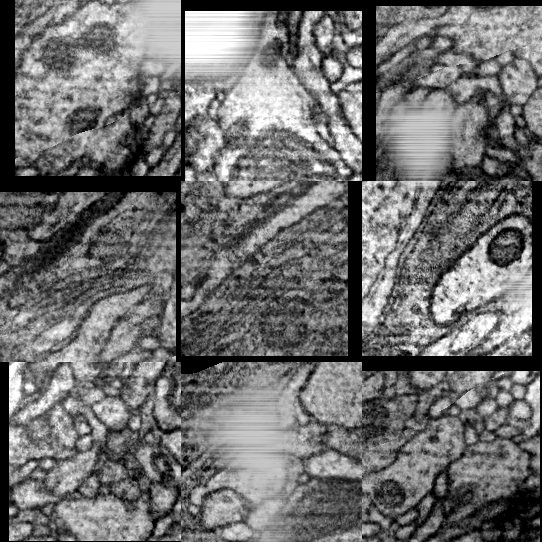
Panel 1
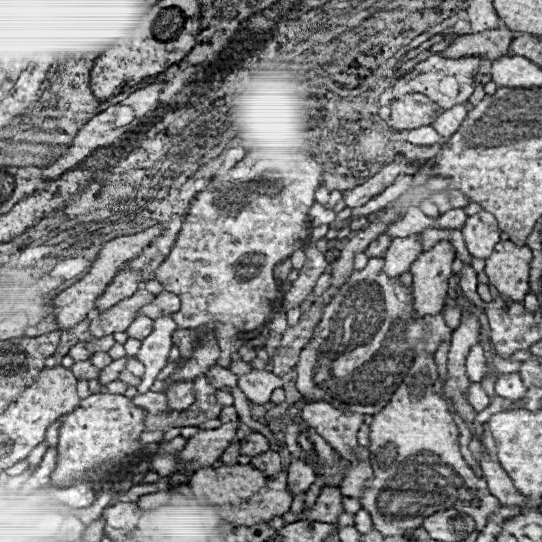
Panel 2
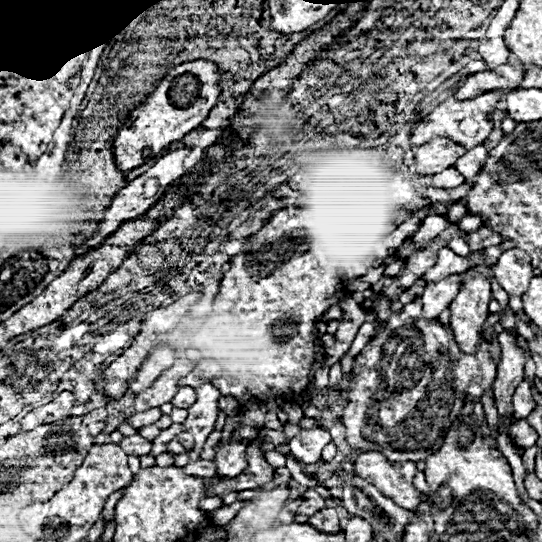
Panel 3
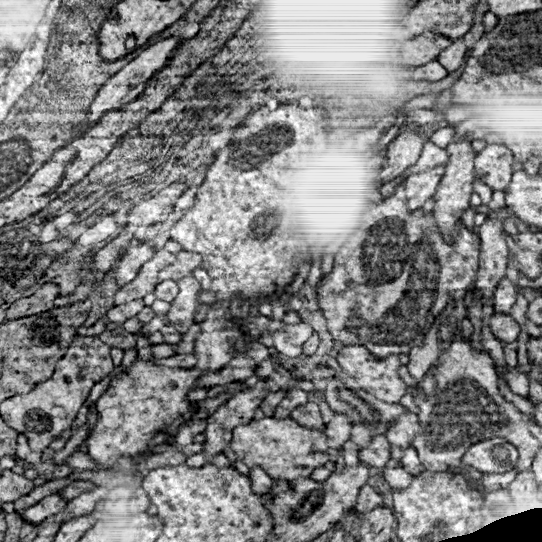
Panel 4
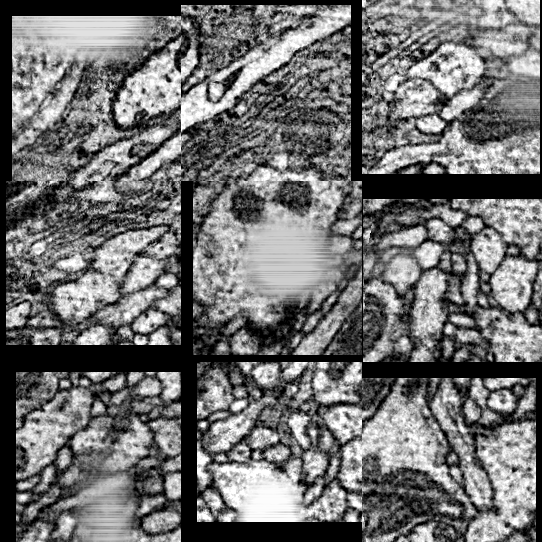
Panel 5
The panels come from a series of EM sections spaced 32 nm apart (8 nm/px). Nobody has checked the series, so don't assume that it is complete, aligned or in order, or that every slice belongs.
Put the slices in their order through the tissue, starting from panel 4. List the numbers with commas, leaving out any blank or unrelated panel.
4, 3, 2, 1, 5

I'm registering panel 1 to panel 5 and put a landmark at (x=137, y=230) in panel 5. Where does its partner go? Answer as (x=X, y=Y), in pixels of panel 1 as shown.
(x=116, y=295)

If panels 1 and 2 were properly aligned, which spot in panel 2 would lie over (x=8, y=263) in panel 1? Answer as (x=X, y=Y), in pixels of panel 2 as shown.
(x=17, y=201)

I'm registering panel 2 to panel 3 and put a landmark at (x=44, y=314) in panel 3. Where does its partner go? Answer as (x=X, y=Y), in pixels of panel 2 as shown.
(x=8, y=230)

